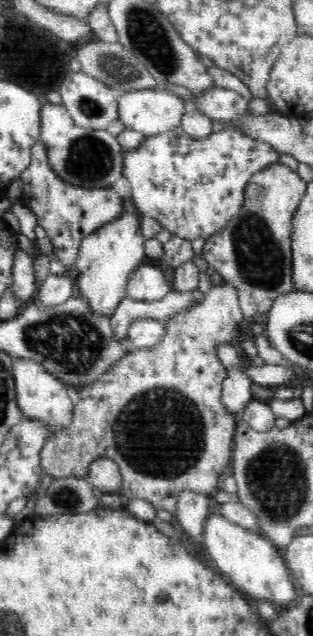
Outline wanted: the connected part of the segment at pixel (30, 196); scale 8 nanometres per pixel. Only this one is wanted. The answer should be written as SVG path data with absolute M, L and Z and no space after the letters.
M44 143L32 149L30 165L20 176L20 197L38 219L53 246L52 258L67 269L73 269L83 237L94 233L102 224L116 218L119 210L118 192L111 187L84 187L62 179L50 166Z

